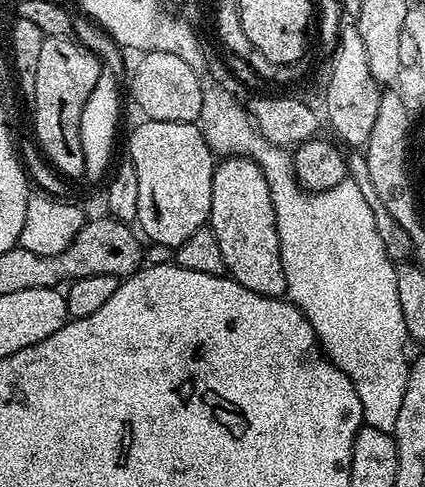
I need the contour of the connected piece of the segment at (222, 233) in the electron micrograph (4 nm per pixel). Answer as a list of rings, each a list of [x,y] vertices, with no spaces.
[[[247,156],[221,159],[212,173],[210,206],[208,224],[214,238],[218,238],[225,273],[246,286],[246,290],[254,290],[254,294],[283,297],[286,293],[286,274],[282,270],[274,202],[260,167]]]

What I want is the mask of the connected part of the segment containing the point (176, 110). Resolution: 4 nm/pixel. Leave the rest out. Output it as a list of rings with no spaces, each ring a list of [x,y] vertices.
[[[145,52],[137,60],[132,72],[132,96],[147,119],[187,124],[199,121],[205,85],[196,77],[197,69],[169,52]]]

